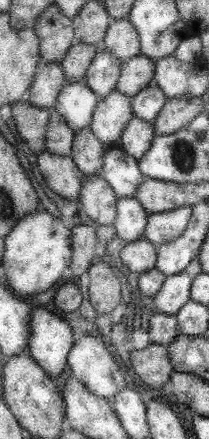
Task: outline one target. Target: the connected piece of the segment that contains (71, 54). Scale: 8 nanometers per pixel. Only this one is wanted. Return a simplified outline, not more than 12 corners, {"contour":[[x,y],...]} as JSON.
{"contour":[[75,41],[60,65],[66,82],[85,81],[100,44]]}

